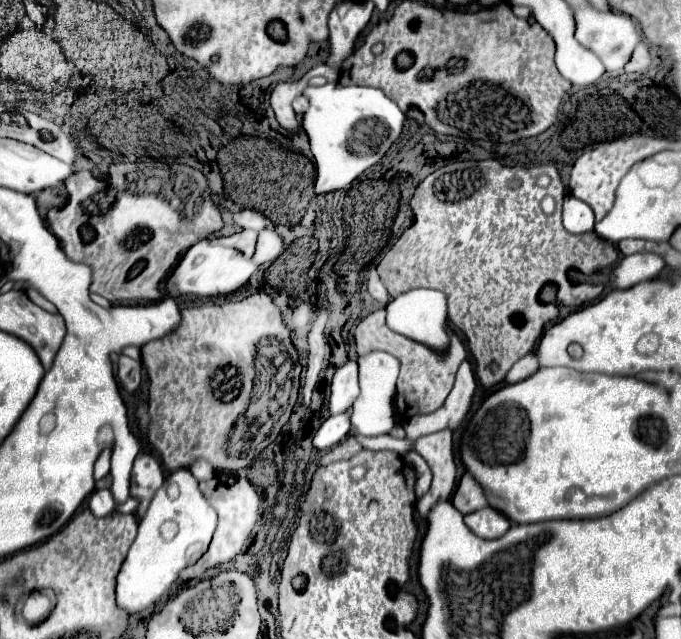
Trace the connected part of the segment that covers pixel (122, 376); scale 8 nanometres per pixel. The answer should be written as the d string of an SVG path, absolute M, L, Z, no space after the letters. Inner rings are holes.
M121 355L117 363L117 379L127 393L135 395L141 389L141 363Z

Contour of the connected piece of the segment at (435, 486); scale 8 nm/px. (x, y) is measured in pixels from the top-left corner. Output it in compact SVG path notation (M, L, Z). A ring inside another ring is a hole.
M445 429L425 438L420 437L415 443L415 451L429 463L433 471L433 483L429 493L417 501L417 511L427 517L435 503L451 501L457 487L453 433Z

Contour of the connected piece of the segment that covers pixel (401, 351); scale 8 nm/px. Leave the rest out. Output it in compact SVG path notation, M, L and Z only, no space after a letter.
M383 307L373 311L369 317L365 317L357 325L355 343L357 343L359 355L381 349L381 351L387 351L393 357L397 357L401 363L401 373L399 373L399 381L397 381L397 397L395 397L395 407L397 407L397 413L401 419L411 419L415 415L433 413L445 403L445 399L453 387L459 365L465 359L469 359L469 349L463 343L463 339L451 329L447 329L447 335L449 335L449 345L445 351L435 351L435 349L431 349L419 341L407 339L407 337L403 337L403 335L399 335L387 327Z

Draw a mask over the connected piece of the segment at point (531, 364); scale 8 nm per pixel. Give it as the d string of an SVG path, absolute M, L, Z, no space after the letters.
M529 353L529 355L525 355L523 359L519 359L519 363L515 363L515 365L511 367L511 371L507 373L503 385L507 385L507 383L515 385L515 383L531 377L537 369L539 369L539 365L537 365L537 359L535 359L535 353Z

